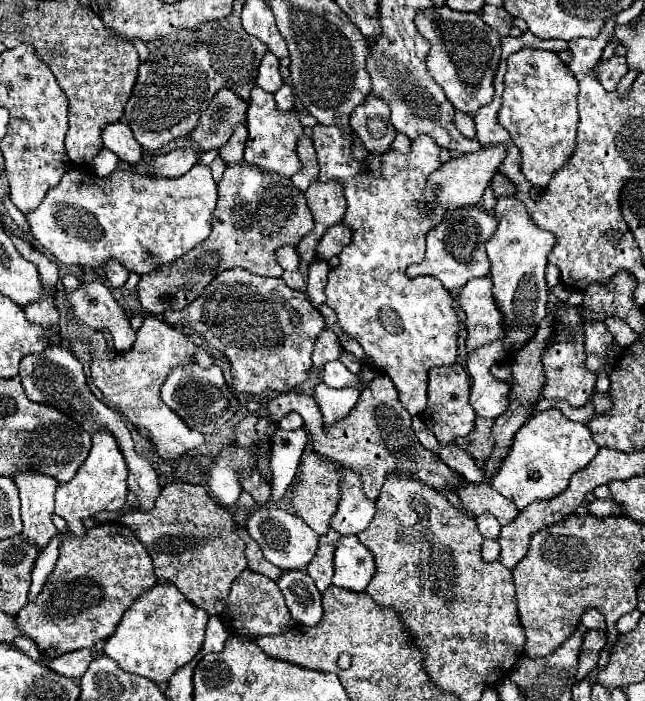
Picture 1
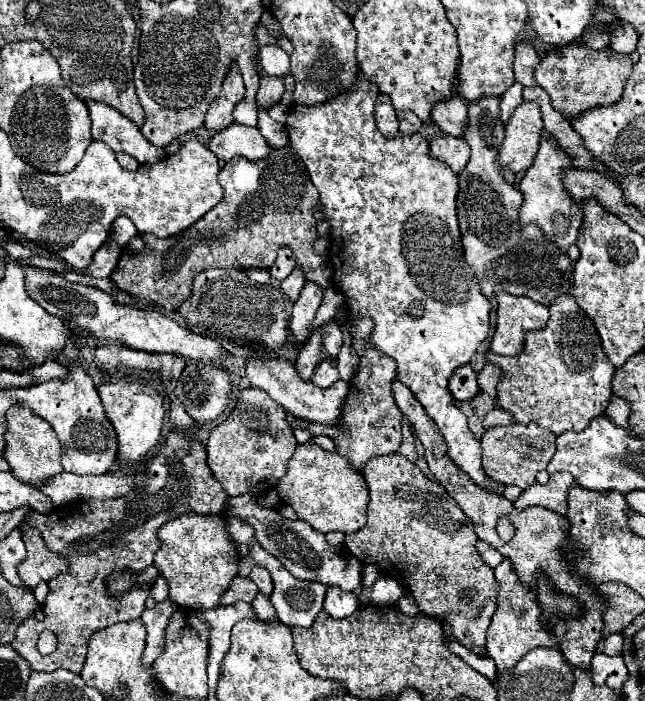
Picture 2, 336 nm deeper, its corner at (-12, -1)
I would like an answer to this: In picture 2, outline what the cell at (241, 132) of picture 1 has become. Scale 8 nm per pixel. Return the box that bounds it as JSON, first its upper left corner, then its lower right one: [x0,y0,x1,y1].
[256,76,284,110]

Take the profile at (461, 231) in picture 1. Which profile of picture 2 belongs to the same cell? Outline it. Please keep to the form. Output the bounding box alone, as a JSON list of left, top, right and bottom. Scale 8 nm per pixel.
[456,98,572,306]

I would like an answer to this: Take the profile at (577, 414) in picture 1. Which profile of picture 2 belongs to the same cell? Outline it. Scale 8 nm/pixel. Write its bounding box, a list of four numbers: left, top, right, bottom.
[484,408,512,428]

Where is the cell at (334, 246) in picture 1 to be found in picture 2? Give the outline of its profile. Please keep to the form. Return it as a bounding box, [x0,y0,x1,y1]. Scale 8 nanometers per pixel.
[290,282,324,344]

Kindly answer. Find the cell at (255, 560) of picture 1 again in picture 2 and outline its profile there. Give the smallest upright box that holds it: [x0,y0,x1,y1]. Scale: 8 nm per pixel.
[220,576,258,606]

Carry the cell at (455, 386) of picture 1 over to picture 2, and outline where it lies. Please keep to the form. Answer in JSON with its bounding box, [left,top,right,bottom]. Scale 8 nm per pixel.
[448,364,480,402]

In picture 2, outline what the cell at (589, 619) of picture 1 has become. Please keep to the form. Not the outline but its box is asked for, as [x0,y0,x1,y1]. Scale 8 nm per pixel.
[604,634,622,656]

